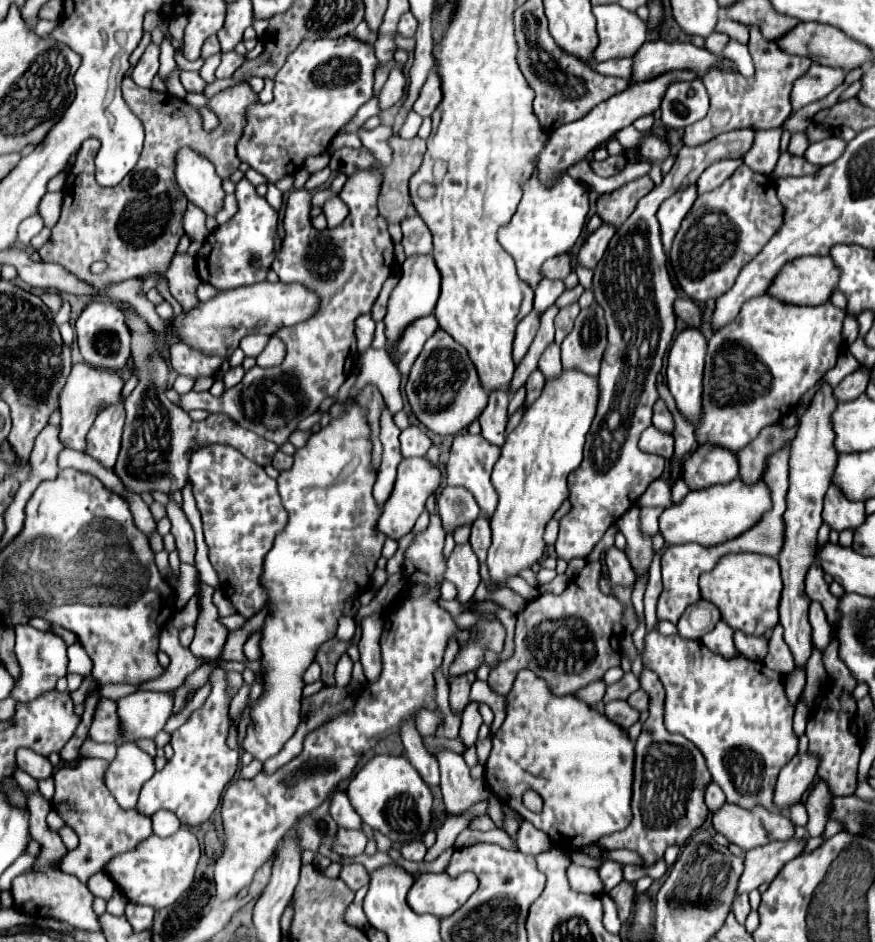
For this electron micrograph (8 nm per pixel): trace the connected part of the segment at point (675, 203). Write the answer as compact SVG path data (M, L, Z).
M693 184L687 190L675 192L659 206L657 220L661 224L661 240L663 240L665 252L671 248L673 236L677 234L677 228L681 226L681 220L687 216L689 208L693 206L695 198L697 198L697 192L695 192L695 184Z

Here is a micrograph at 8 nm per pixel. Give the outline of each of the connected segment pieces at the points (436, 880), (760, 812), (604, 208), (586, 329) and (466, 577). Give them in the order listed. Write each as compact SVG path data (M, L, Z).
M465 872L457 878L449 878L447 874L421 874L415 884L411 886L407 894L407 904L417 912L417 914L433 914L437 918L453 914L457 908L469 900L469 896L477 890L477 878L471 872Z
M725 804L721 812L713 814L713 828L745 852L769 840L789 840L793 836L791 820L763 806L745 810L735 804Z
M649 176L635 178L621 188L601 194L597 198L597 214L603 222L611 226L621 226L623 220L635 210L635 204L653 188L653 180Z
M593 304L579 312L573 332L561 344L563 368L579 370L597 378L605 346L607 330L603 320L603 308L599 304Z
M455 546L453 554L447 560L447 570L443 575L443 580L453 582L457 586L457 602L467 604L477 590L481 578L479 578L479 562L477 556L473 554L471 546Z

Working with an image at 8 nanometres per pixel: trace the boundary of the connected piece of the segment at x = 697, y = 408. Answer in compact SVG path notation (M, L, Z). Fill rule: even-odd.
M687 328L673 340L667 358L667 372L665 372L667 388L671 390L681 416L693 426L697 426L697 420L701 420L701 384L703 384L705 352L707 352L707 340L703 338L703 334L695 328Z

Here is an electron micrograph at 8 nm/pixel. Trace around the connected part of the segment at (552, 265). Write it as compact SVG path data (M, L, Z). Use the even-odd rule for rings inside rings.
M569 254L555 256L555 258L547 260L541 266L543 278L549 278L549 280L565 280L569 276L569 272L571 272L571 258L569 258Z

